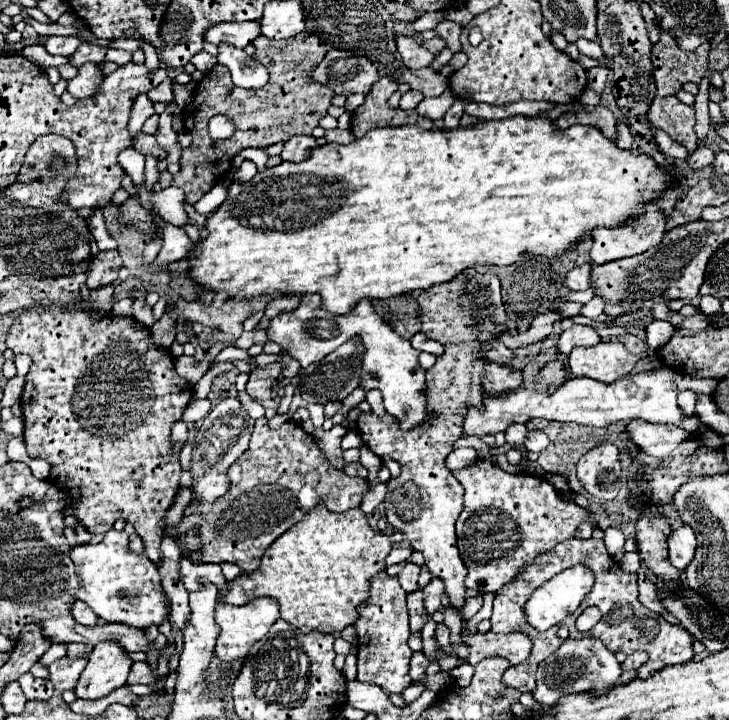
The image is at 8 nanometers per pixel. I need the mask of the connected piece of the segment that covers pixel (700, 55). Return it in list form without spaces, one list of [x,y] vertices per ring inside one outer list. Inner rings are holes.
[[[661,30],[659,42],[651,50],[657,96],[677,94],[685,82],[699,86],[707,74],[709,48],[711,44],[705,42],[695,52],[685,52],[677,48],[677,40],[669,32]]]

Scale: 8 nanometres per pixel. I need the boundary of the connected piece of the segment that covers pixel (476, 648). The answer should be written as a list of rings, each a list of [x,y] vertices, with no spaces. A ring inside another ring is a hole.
[[[453,626],[451,628],[451,640],[453,642],[463,642],[467,646],[471,646],[471,652],[469,652],[469,658],[467,662],[469,664],[477,664],[479,660],[483,660],[485,656],[491,656],[491,654],[497,654],[497,656],[503,656],[507,658],[513,666],[515,664],[521,664],[529,652],[531,652],[531,640],[529,636],[525,636],[525,632],[507,632],[507,634],[495,634],[495,632],[475,632],[467,638],[461,638],[457,634],[457,628]]]

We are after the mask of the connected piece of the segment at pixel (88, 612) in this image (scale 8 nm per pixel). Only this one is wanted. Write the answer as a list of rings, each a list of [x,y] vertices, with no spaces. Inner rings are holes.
[[[75,600],[75,604],[73,604],[73,616],[83,626],[95,626],[95,624],[99,624],[99,620],[93,616],[93,610],[85,602],[81,602],[81,600]]]

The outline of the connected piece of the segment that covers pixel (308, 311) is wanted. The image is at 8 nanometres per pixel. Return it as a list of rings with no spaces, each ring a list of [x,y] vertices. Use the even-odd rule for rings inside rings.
[[[309,294],[301,298],[299,306],[293,312],[281,312],[275,318],[271,318],[267,334],[269,340],[277,342],[285,354],[289,354],[301,364],[301,368],[307,368],[309,364],[323,360],[345,340],[359,334],[365,346],[361,388],[379,388],[383,394],[385,410],[401,420],[403,430],[411,430],[427,420],[427,402],[423,396],[425,370],[417,362],[419,350],[415,350],[409,340],[403,340],[381,316],[377,316],[369,300],[361,300],[345,316],[335,316],[331,312],[321,310],[321,298],[317,294]]]

